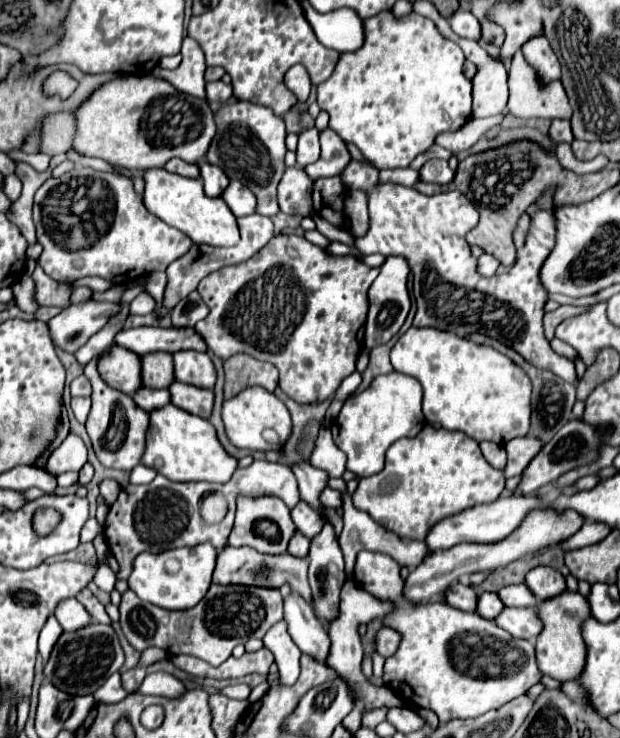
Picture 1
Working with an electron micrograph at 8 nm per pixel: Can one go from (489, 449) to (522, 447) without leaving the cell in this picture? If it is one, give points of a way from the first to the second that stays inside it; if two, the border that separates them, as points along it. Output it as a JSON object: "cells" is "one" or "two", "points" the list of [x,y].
{"cells":"two","points":[[503,470],[507,463],[507,453],[504,446]]}

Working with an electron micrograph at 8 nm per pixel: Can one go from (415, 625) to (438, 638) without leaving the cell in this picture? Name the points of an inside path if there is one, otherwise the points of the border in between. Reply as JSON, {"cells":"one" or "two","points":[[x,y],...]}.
{"cells":"one","points":[[429,649],[436,642]]}

